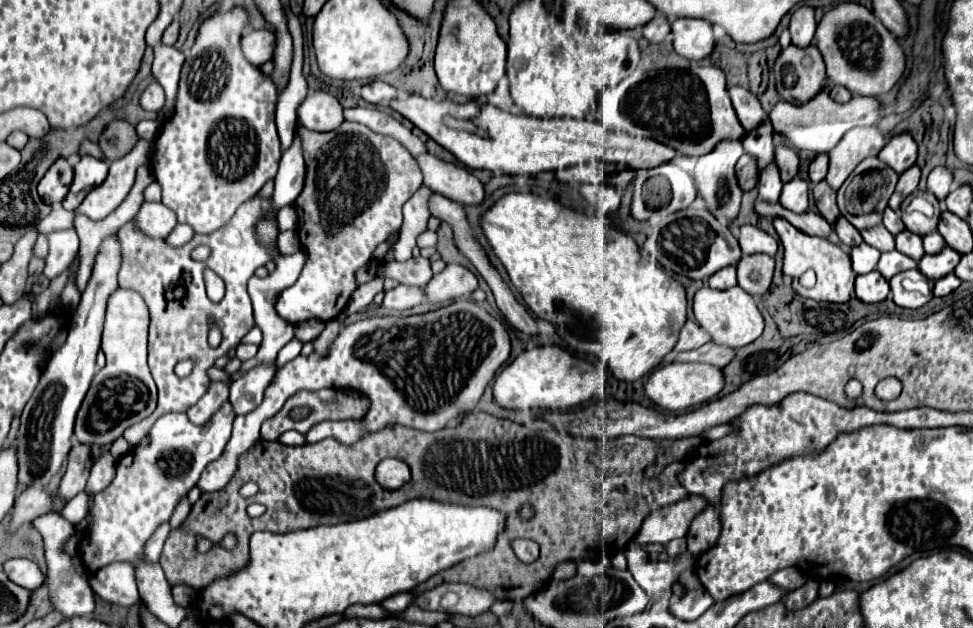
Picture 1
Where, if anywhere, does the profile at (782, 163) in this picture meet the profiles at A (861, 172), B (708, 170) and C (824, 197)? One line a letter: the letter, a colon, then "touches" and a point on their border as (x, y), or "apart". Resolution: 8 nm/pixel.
A: apart
B: apart
C: apart

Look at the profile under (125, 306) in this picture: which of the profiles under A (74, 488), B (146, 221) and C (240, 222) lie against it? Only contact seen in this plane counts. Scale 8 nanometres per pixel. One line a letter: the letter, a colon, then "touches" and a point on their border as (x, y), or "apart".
A: touches (84, 445)
B: apart
C: touches (147, 355)

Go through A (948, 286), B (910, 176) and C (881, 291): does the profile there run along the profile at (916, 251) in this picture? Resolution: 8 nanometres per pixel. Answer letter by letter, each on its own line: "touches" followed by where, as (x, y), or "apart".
A: apart
B: apart
C: apart

